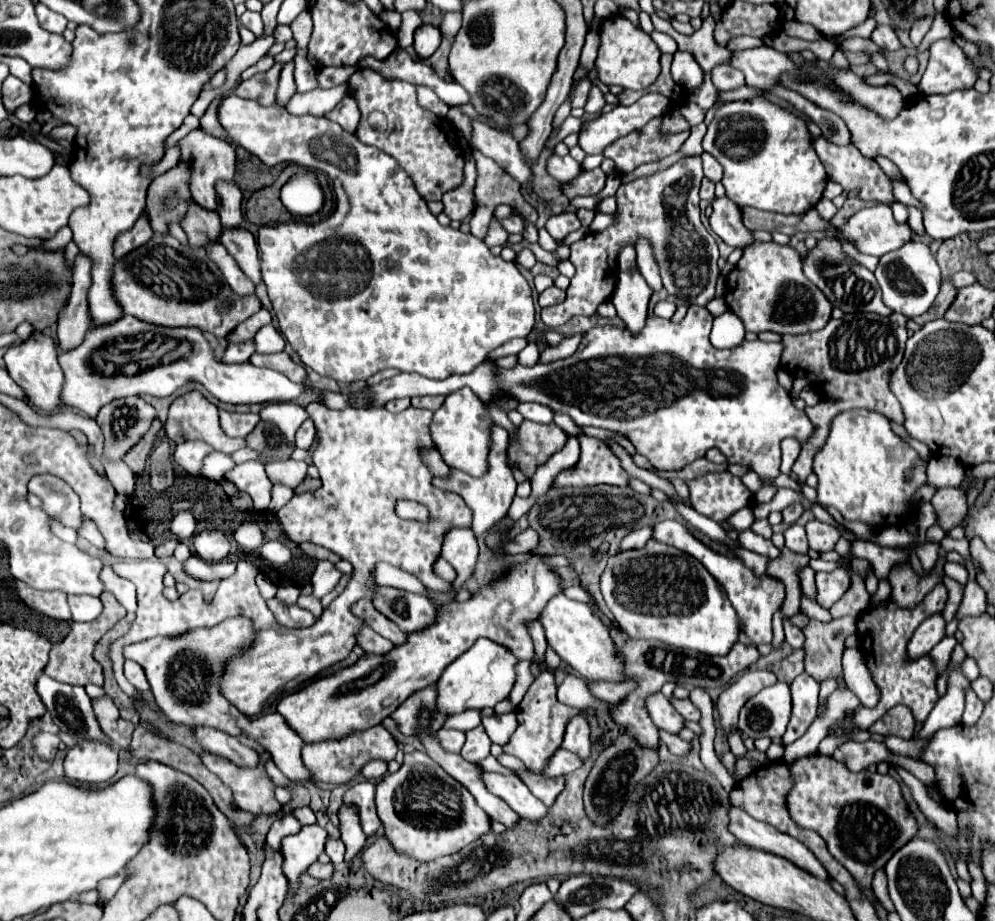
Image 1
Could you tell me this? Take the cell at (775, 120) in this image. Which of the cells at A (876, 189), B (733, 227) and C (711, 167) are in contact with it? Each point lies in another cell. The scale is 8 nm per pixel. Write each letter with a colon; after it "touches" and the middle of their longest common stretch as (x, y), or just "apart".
A: touches (819, 158)
B: touches (733, 202)
C: touches (716, 161)

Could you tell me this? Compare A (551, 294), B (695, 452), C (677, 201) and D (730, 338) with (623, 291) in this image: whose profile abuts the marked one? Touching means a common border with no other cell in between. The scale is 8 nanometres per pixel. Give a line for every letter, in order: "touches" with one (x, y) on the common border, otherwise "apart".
A: apart
B: touches (637, 331)
C: touches (615, 284)
D: apart

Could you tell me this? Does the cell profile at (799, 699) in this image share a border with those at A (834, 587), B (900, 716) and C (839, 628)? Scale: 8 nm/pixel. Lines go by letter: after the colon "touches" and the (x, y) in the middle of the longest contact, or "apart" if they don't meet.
A: apart
B: apart
C: touches (812, 677)

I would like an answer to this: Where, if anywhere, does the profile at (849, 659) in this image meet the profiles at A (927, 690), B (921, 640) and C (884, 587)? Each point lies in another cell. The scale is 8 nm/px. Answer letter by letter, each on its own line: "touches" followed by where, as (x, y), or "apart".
A: touches (872, 679)
B: apart
C: apart

